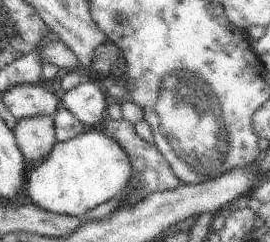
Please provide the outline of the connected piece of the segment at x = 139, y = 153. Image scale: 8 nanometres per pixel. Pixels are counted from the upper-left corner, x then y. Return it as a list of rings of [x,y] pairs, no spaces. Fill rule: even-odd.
[[[105,118],[100,124],[99,128],[106,133],[106,135],[110,135],[112,139],[116,139],[116,143],[126,151],[126,155],[128,155],[128,159],[130,159],[130,165],[132,165],[132,177],[130,179],[130,185],[128,185],[128,189],[124,189],[124,193],[122,193],[122,199],[125,200],[124,207],[134,207],[134,205],[138,205],[142,199],[146,199],[148,195],[152,195],[152,193],[162,193],[162,191],[170,191],[170,189],[176,189],[177,187],[182,187],[182,185],[186,185],[178,179],[172,170],[170,169],[170,165],[164,157],[162,157],[162,153],[158,151],[158,148],[155,145],[148,141],[144,141],[142,137],[137,134],[137,131],[134,131],[134,126],[128,120],[118,119],[113,120],[112,118]]]

